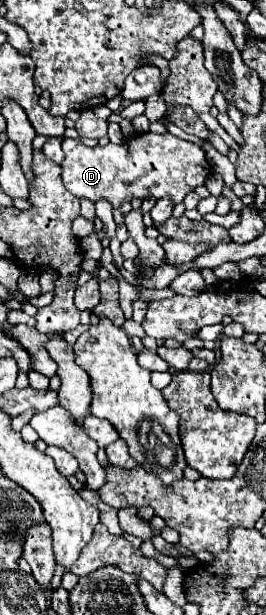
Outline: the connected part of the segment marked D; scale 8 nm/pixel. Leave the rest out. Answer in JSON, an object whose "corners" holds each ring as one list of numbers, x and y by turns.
{"corners":[[144,132,132,138,126,138,122,144,94,146,88,148,78,140,64,138,62,150,66,154,62,162,62,180,64,186,76,198,88,198,98,202,106,198,114,208,120,208,132,198,172,198,174,204,180,204,188,192,202,186,212,172,204,150,188,140,180,140,172,134,154,134]]}

